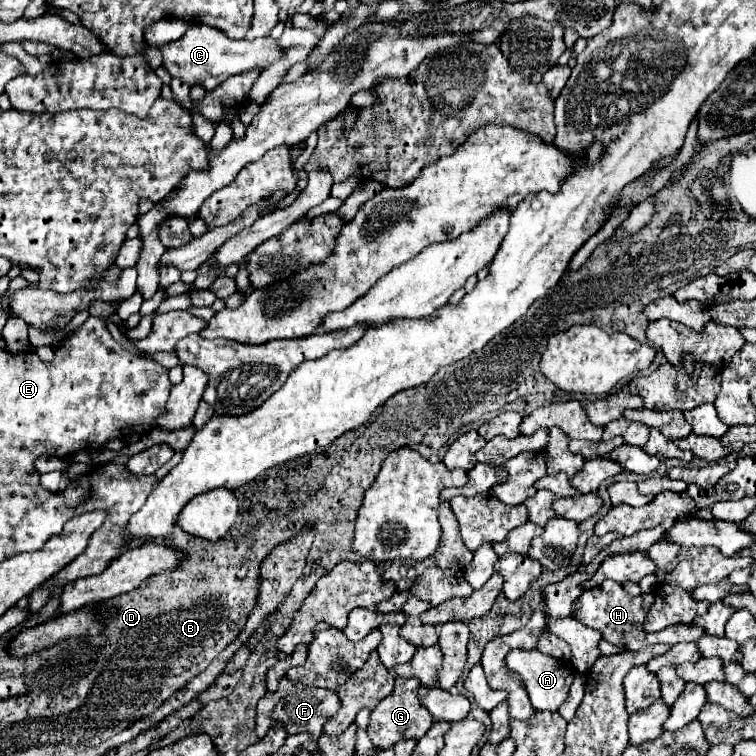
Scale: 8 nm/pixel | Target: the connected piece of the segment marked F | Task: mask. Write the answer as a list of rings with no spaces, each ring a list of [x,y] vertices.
[[[287,676],[281,678],[279,690],[273,694],[267,694],[265,698],[259,700],[257,704],[257,736],[263,738],[265,732],[273,726],[273,720],[283,722],[287,734],[299,734],[299,732],[309,732],[313,740],[317,740],[323,732],[323,724],[333,718],[341,708],[341,700],[337,692],[325,690],[325,688],[307,688],[301,684],[293,684]]]

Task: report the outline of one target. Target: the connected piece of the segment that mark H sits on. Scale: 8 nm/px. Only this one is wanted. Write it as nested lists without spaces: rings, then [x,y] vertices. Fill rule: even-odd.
[[[605,580],[603,584],[599,584],[597,588],[585,590],[575,602],[573,602],[573,616],[577,620],[581,620],[585,626],[597,630],[603,634],[603,638],[615,646],[621,646],[623,650],[629,652],[637,652],[643,650],[647,646],[653,644],[667,644],[667,646],[675,646],[679,642],[697,642],[703,632],[697,626],[685,624],[685,626],[669,626],[663,628],[661,632],[645,632],[643,630],[643,616],[647,616],[647,610],[654,602],[653,593],[640,594],[638,596],[629,596],[621,584],[613,582],[613,580]]]

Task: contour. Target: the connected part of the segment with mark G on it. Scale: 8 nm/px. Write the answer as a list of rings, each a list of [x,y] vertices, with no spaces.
[[[395,678],[393,692],[385,700],[381,700],[381,704],[371,712],[367,734],[377,748],[391,748],[395,742],[407,738],[419,740],[433,726],[433,716],[429,716],[429,712],[419,702],[419,686],[421,682],[417,678]]]

